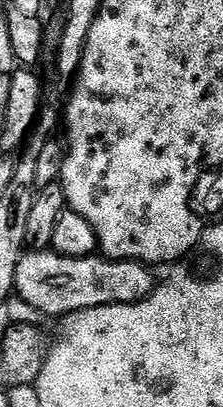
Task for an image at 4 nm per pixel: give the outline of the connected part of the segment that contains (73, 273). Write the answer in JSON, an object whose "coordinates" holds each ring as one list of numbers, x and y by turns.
{"coordinates":[[26,250,19,261,16,294,20,302,34,312,64,317,76,311,96,307,131,305,148,299,155,291,155,282,148,266,122,259,106,259,100,254,83,257,63,257,56,251]]}

